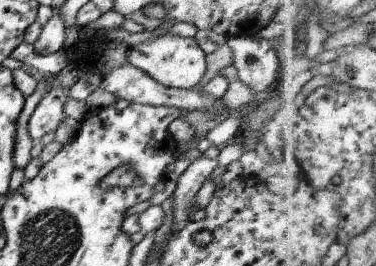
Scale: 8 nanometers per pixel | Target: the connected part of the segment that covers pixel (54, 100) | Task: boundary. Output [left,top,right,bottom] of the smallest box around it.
[27,75,68,141]

